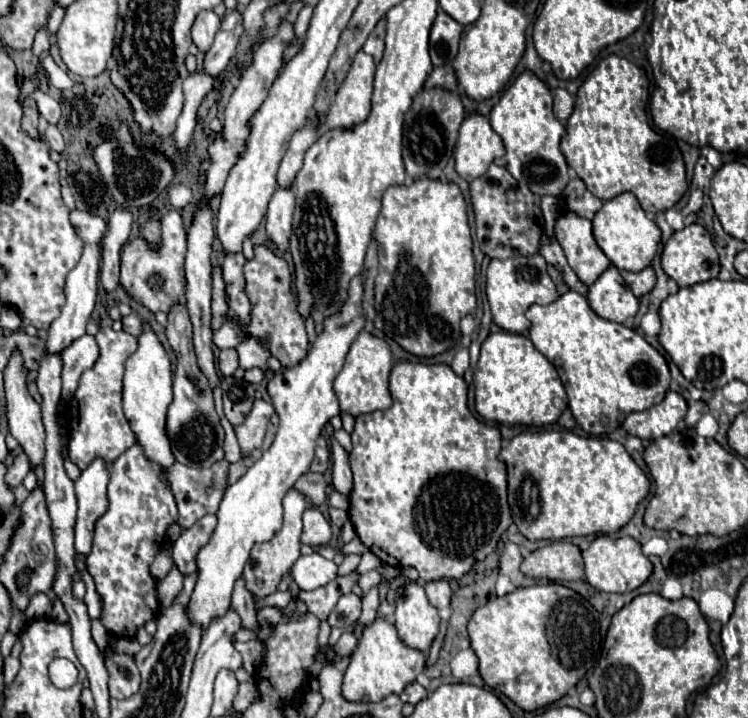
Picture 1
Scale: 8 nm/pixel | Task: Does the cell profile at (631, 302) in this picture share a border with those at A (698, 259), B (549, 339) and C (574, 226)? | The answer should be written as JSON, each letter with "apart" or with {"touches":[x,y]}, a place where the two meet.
{"A":"apart","B":{"touches":[600,316]},"C":{"touches":[599,275]}}

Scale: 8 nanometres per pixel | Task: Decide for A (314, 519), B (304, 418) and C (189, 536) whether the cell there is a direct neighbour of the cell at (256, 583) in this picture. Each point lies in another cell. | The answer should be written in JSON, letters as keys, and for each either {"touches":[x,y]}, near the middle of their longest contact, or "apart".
{"A":{"touches":[302,523]},"B":{"touches":[274,534]},"C":"apart"}

